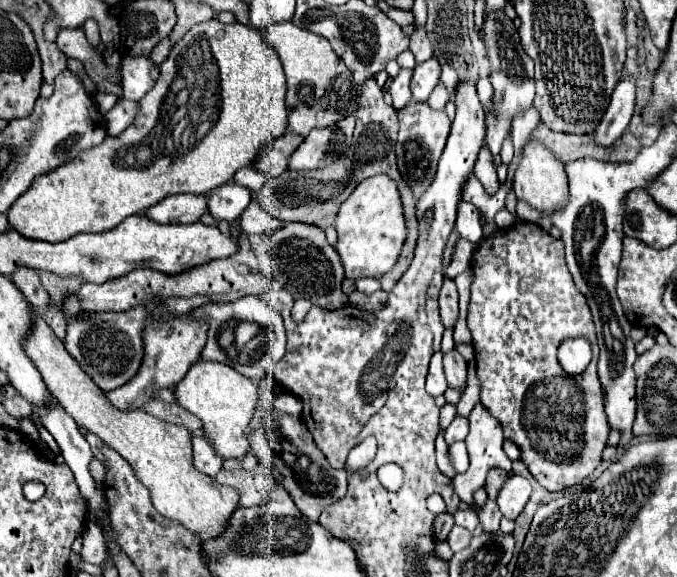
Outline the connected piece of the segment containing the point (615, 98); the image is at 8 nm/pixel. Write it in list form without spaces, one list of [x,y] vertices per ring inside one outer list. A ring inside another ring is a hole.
[[[623,78],[611,96],[603,120],[593,132],[595,144],[609,148],[613,142],[617,142],[617,138],[621,138],[621,134],[629,126],[629,120],[633,116],[633,106],[635,106],[635,82],[633,78]]]

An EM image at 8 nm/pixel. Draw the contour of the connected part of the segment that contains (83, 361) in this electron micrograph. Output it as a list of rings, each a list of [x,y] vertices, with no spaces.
[[[135,306],[125,312],[87,316],[87,322],[73,318],[67,324],[67,336],[63,340],[65,350],[79,362],[79,366],[91,376],[91,380],[103,392],[111,392],[127,384],[141,368],[143,360],[143,328],[147,320],[147,308]]]

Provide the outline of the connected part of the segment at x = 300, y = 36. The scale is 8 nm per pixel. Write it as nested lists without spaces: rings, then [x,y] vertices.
[[[279,22],[265,30],[269,46],[277,52],[287,76],[287,130],[307,136],[313,128],[329,126],[357,110],[357,90],[345,62],[333,52],[329,40],[297,28],[293,22]]]

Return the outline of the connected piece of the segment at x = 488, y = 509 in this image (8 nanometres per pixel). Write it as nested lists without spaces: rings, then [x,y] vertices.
[[[487,500],[487,504],[481,506],[479,510],[479,522],[481,522],[483,532],[499,532],[499,520],[501,520],[501,512],[497,504]]]

